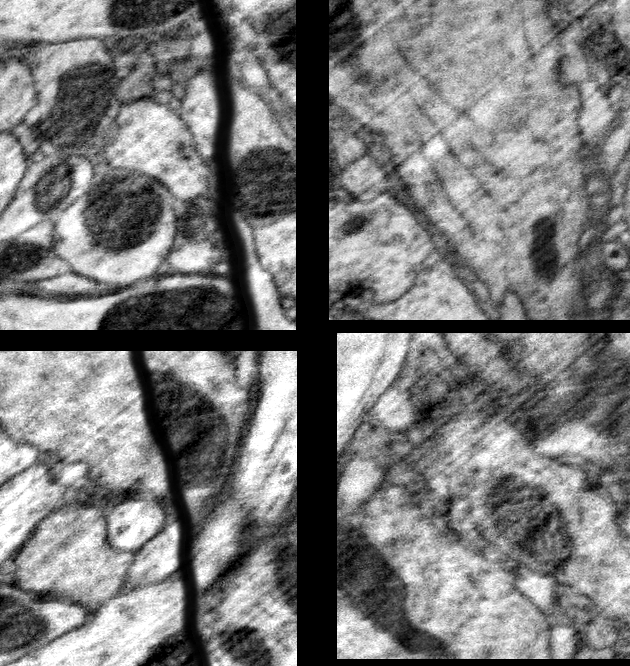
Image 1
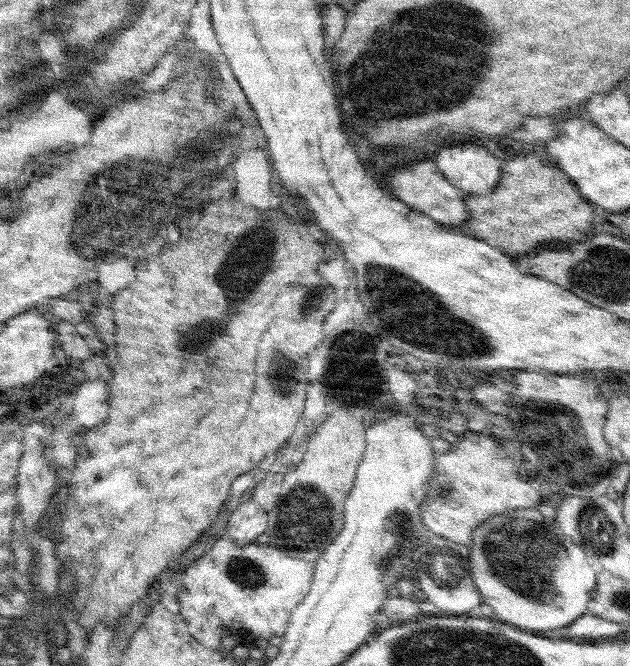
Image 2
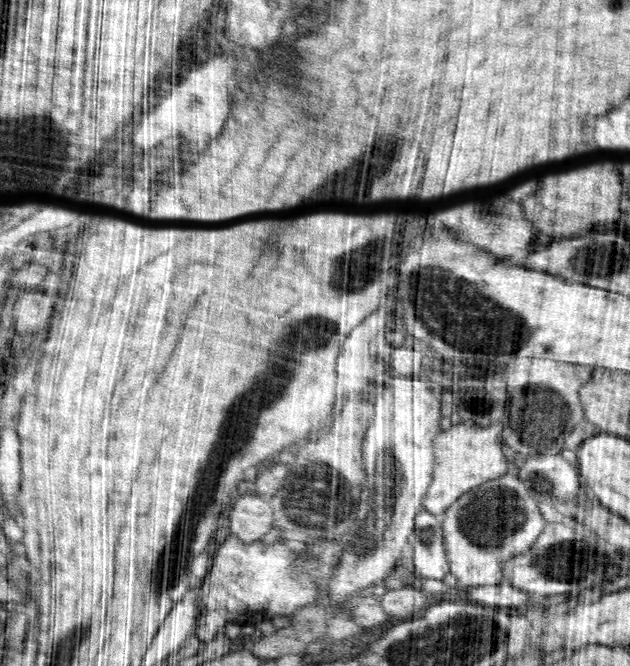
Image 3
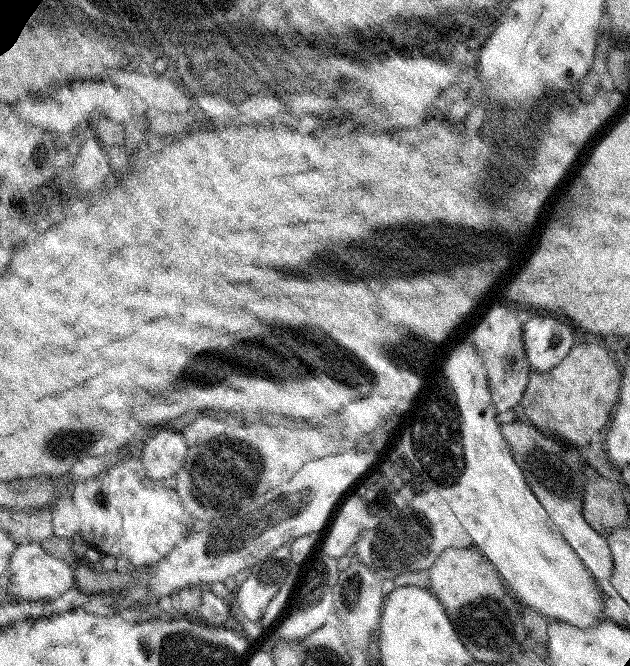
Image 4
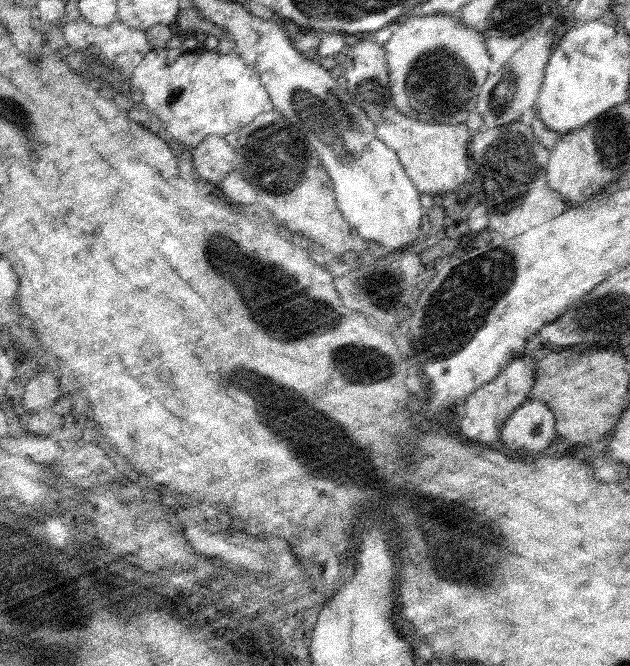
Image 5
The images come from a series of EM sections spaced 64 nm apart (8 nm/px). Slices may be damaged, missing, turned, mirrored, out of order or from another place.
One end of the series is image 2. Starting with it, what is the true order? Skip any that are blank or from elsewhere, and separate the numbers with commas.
2, 1, 5, 4, 3

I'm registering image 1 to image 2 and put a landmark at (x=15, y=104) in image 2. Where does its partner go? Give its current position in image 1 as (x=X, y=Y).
(x=619, y=417)

